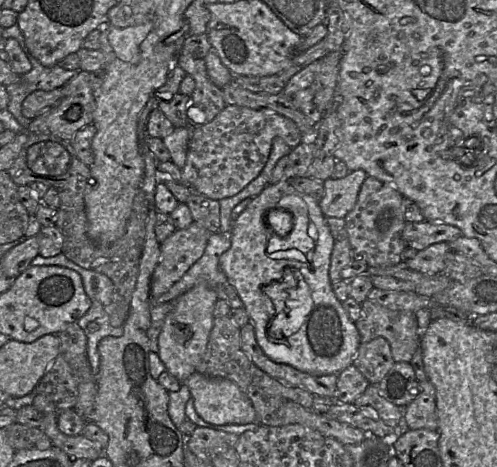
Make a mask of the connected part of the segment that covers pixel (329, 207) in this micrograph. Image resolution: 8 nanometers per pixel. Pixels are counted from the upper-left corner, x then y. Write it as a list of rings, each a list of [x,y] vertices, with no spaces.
[[[358,169],[340,179],[325,180],[324,194],[319,201],[323,215],[326,218],[345,218],[354,208],[360,188],[367,177],[365,171]]]

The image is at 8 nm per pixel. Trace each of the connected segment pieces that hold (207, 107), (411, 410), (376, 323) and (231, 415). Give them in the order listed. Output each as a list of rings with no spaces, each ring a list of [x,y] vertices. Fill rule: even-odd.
[[[180,53],[177,65],[195,80],[195,89],[187,108],[188,126],[190,129],[202,127],[227,106],[222,89],[210,80],[204,59]]]
[[[430,381],[418,383],[416,397],[404,408],[404,423],[411,430],[438,429],[436,391]]]
[[[366,299],[361,304],[361,317],[355,325],[360,343],[385,338],[395,362],[410,362],[420,346],[417,318],[411,311],[391,310]]]
[[[194,372],[185,383],[198,415],[215,425],[245,425],[257,422],[250,399],[234,382]]]

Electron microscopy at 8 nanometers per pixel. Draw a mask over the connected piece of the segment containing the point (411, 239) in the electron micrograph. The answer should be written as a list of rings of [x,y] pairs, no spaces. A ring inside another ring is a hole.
[[[426,220],[422,222],[408,222],[402,231],[402,238],[406,245],[417,252],[436,243],[450,243],[461,235],[461,230],[456,226]]]

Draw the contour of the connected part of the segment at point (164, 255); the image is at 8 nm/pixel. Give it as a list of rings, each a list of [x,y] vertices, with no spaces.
[[[193,221],[186,229],[176,229],[160,244],[160,257],[150,287],[153,300],[157,300],[166,293],[202,257],[210,235],[211,233],[206,228]]]

